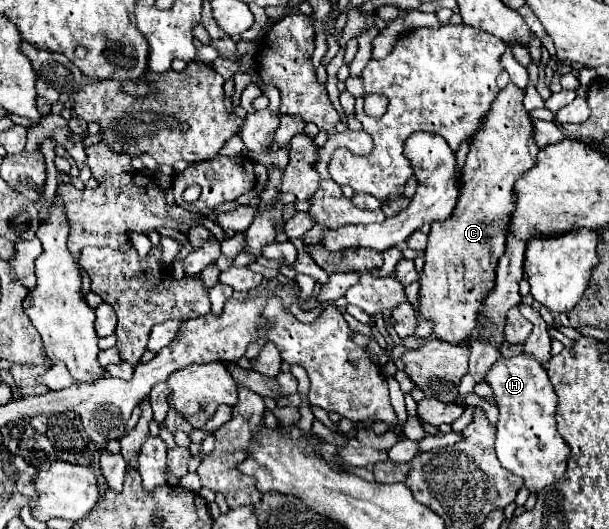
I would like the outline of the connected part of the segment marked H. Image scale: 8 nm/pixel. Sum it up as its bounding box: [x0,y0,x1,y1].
[486,355,570,493]

